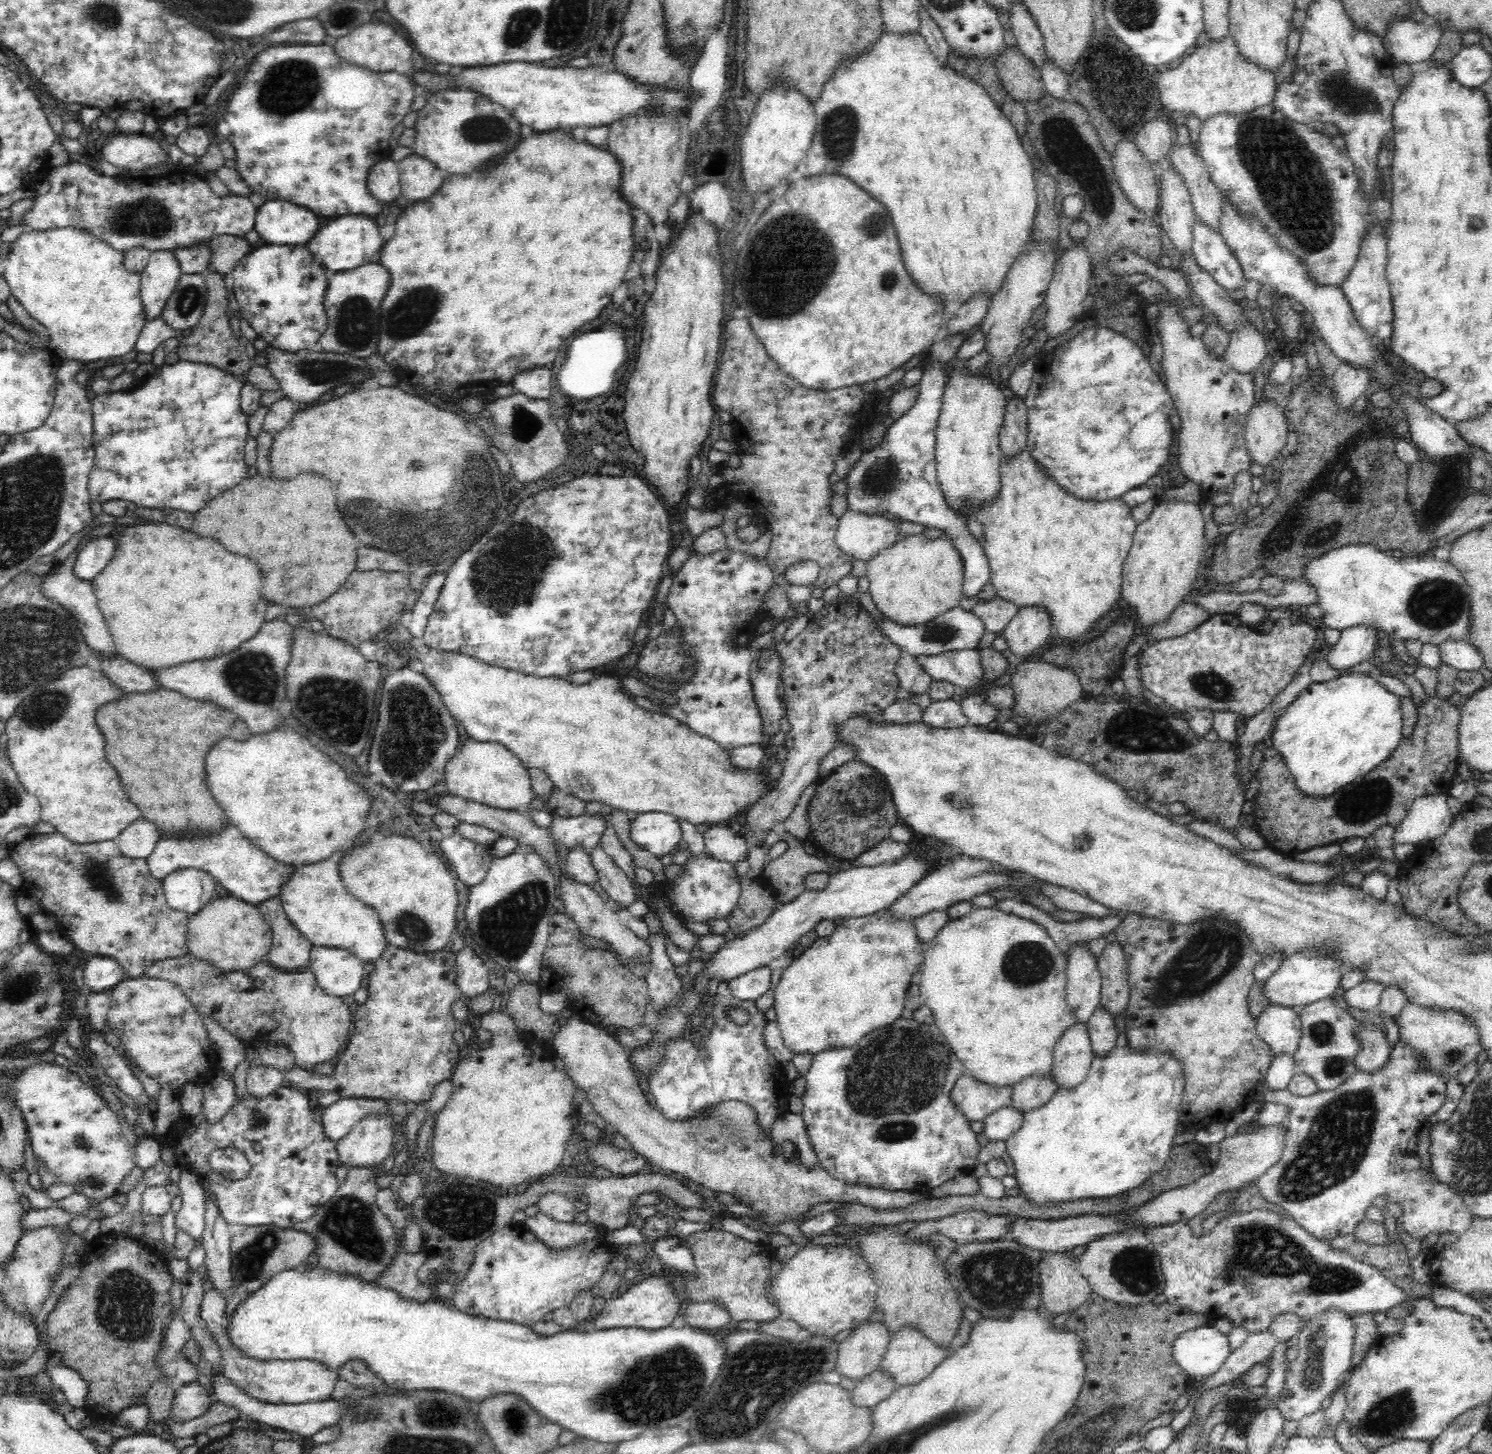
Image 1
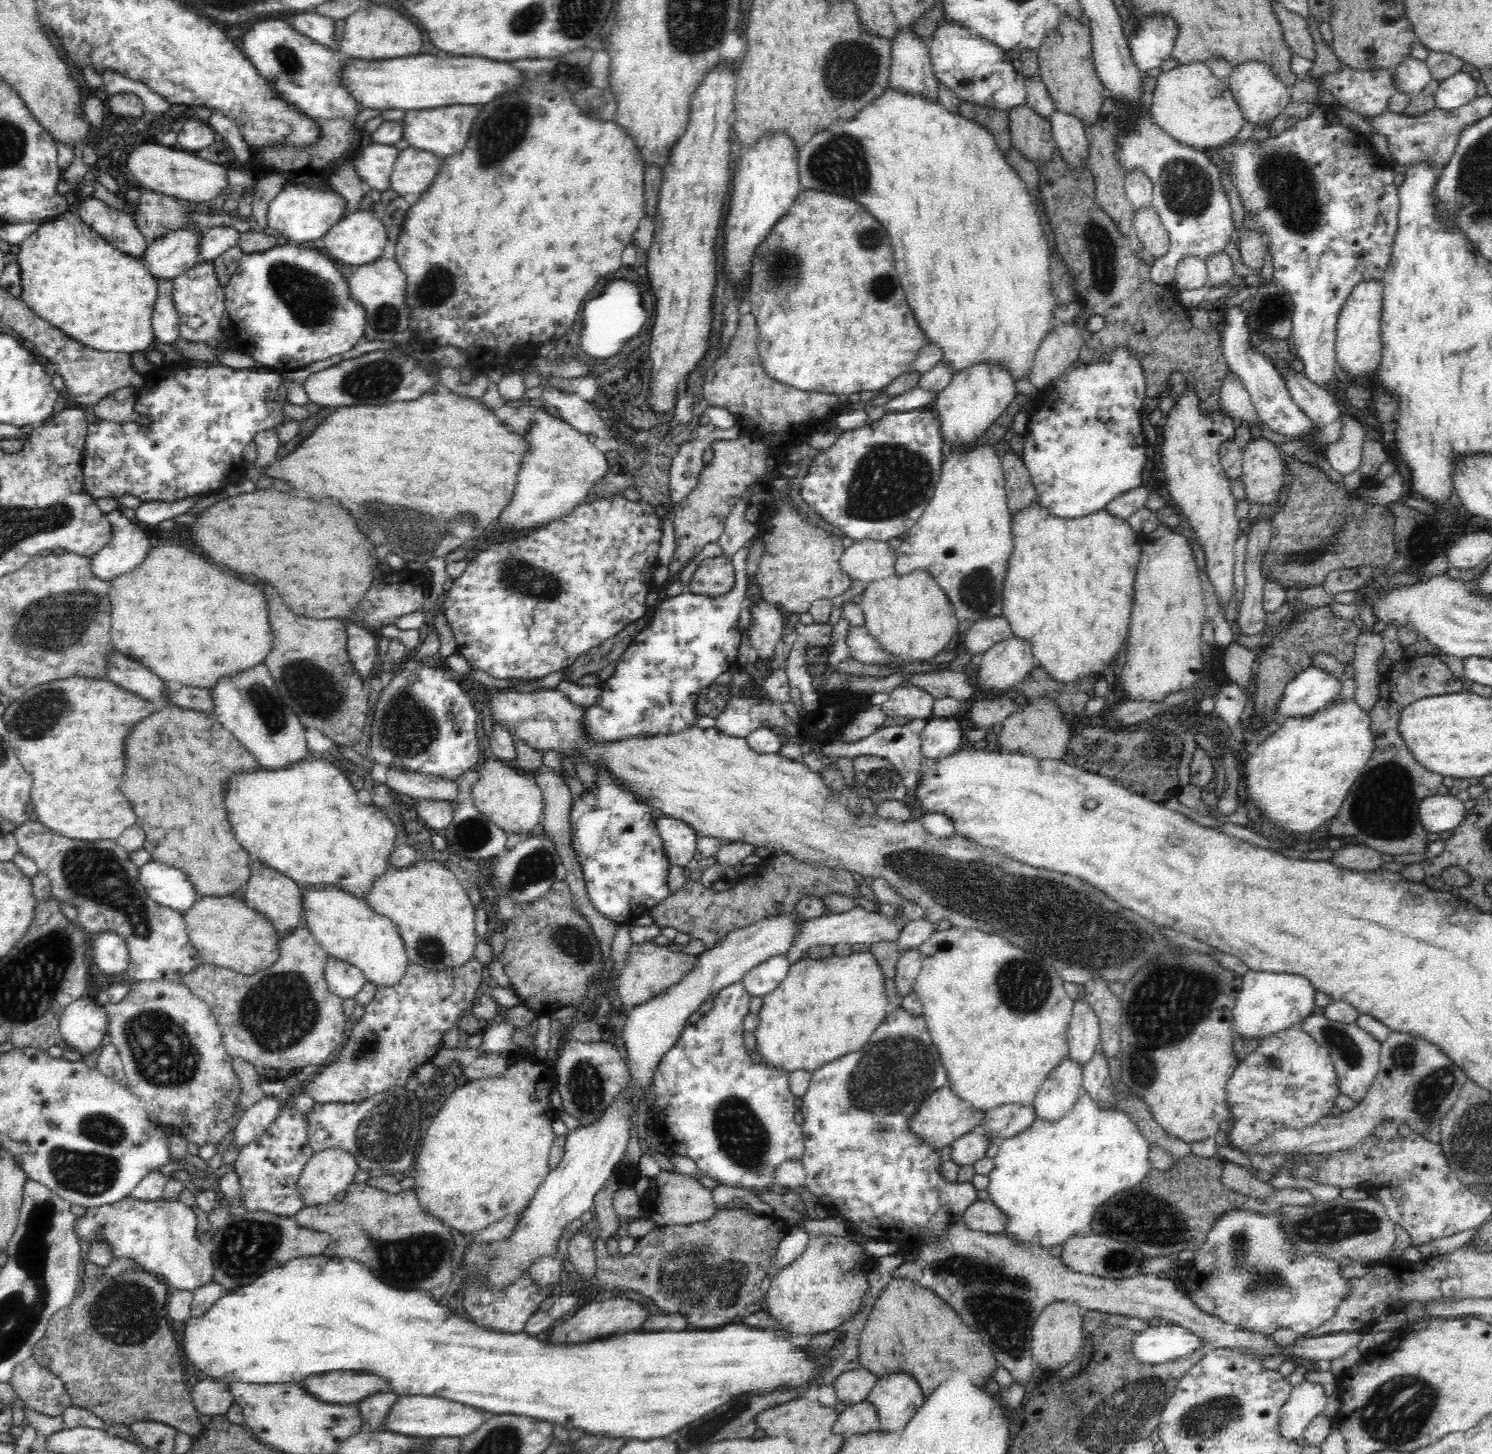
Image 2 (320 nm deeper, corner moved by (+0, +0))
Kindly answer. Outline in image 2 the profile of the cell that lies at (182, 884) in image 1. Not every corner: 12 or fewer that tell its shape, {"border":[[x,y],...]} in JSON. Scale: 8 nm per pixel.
{"border":[[150,860],[140,885],[160,906],[184,914],[195,887],[178,868]]}

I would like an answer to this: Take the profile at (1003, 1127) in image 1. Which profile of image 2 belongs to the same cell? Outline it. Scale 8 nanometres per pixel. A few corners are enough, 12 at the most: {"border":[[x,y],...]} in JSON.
{"border":[[979,1129],[951,1144],[951,1157],[958,1167],[985,1158],[990,1135]]}

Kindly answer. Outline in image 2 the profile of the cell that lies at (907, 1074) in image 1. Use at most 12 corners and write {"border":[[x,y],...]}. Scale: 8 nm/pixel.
{"border":[[890,1008],[812,1073],[805,1185],[907,1255],[961,1221],[910,1118],[947,1072]]}

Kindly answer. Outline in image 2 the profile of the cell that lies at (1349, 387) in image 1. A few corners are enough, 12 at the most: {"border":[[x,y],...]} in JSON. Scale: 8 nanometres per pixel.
{"border":[[1344,412],[1326,459],[1342,478],[1359,470],[1364,429]]}

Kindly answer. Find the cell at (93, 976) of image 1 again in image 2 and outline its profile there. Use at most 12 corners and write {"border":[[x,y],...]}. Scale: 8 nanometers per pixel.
{"border":[[100,933],[94,962],[104,974],[127,970],[129,952],[119,934]]}

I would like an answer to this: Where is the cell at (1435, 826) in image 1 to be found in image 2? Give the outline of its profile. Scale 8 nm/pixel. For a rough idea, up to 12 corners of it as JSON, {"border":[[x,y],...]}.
{"border":[[1430,796],[1419,806],[1428,833],[1456,829],[1462,798]]}

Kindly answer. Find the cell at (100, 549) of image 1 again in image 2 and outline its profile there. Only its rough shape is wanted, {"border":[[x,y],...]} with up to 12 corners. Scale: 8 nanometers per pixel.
{"border":[[118,508],[113,535],[89,567],[102,581],[136,569],[152,550],[148,533]]}

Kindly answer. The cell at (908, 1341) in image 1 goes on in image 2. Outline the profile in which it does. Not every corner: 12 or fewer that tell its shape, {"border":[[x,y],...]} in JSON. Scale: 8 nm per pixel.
{"border":[[907,1372],[877,1379],[878,1430],[900,1429],[924,1402]]}

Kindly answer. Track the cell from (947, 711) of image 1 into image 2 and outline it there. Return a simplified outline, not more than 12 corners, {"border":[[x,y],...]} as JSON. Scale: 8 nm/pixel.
{"border":[[930,720],[921,735],[927,760],[962,744],[958,720]]}

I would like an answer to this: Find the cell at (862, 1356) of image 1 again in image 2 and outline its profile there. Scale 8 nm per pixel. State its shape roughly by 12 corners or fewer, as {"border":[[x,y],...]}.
{"border":[[862,1367],[833,1382],[846,1406],[864,1402],[877,1379]]}

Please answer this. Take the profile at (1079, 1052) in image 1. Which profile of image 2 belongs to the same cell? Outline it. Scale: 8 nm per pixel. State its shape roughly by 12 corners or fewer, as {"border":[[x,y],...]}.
{"border":[[1068,1058],[1041,1082],[1037,1119],[1053,1123],[1083,1093],[1083,1068]]}

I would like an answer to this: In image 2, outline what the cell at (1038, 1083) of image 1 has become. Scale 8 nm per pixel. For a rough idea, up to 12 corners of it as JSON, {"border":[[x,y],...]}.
{"border":[[1008,1104],[986,1112],[978,1129],[1003,1141],[1036,1119],[1033,1106]]}

